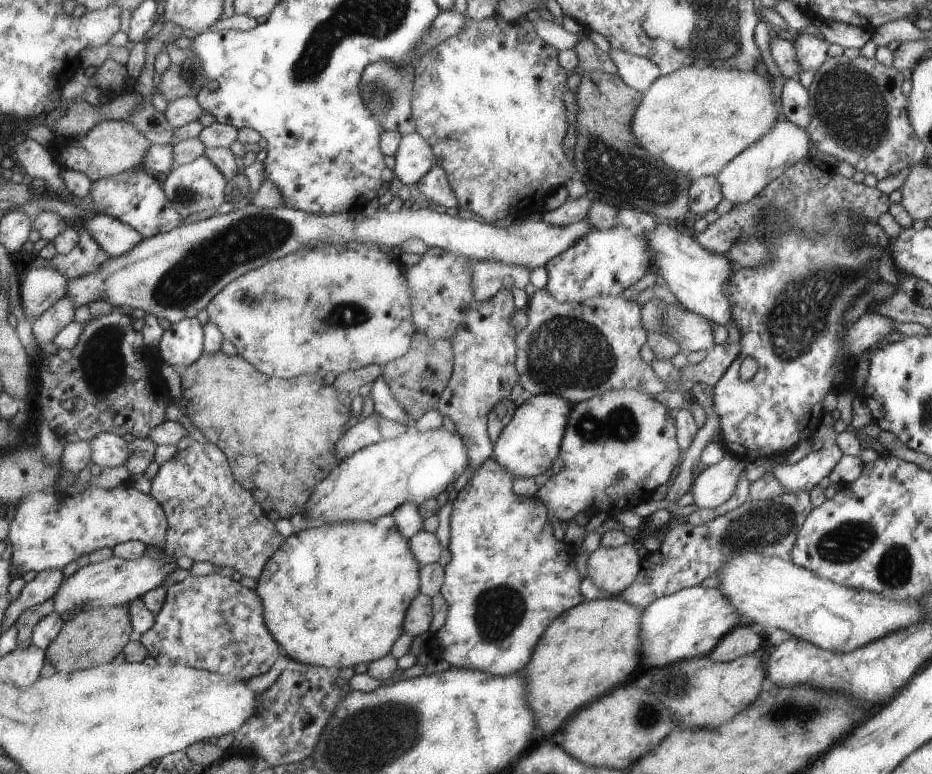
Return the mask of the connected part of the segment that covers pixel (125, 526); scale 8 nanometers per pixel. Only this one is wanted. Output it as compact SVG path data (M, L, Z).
M122 484L116 489L91 486L84 493L69 495L66 493L46 494L46 492L32 493L24 500L22 507L17 508L17 515L11 522L10 538L15 545L13 564L20 573L46 570L64 570L68 564L80 560L82 556L89 556L98 549L109 547L116 549L121 543L132 541L144 542L148 546L161 548L166 543L166 530L170 527L164 510L160 504L149 496L134 488L134 484Z

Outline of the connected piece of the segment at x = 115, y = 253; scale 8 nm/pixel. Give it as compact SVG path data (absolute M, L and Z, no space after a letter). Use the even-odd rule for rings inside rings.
M97 212L93 219L86 221L86 228L90 228L92 237L100 242L100 246L106 252L110 252L112 257L116 258L134 251L134 248L144 240L134 226L106 212Z

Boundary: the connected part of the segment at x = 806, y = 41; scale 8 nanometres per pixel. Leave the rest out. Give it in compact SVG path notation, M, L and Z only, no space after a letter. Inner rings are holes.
M800 29L798 38L792 44L796 50L796 55L799 57L802 71L816 71L823 67L824 60L827 60L829 56L828 51L831 46L824 38L808 34L803 29Z

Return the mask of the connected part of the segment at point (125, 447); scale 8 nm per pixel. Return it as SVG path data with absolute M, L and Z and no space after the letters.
M103 433L91 441L94 446L93 463L104 468L124 466L132 456L130 444L126 438L113 433Z

